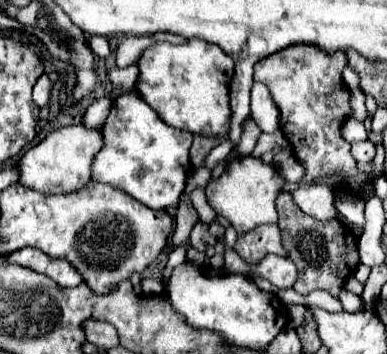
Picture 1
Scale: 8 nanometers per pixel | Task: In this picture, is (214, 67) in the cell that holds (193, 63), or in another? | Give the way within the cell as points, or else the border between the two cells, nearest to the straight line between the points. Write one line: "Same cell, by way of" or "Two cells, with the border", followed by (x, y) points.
Same cell, by way of (204, 61)

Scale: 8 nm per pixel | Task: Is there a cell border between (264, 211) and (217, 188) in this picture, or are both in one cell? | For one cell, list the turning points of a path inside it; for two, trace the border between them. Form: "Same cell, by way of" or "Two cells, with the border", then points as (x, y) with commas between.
Same cell, by way of (241, 198)

